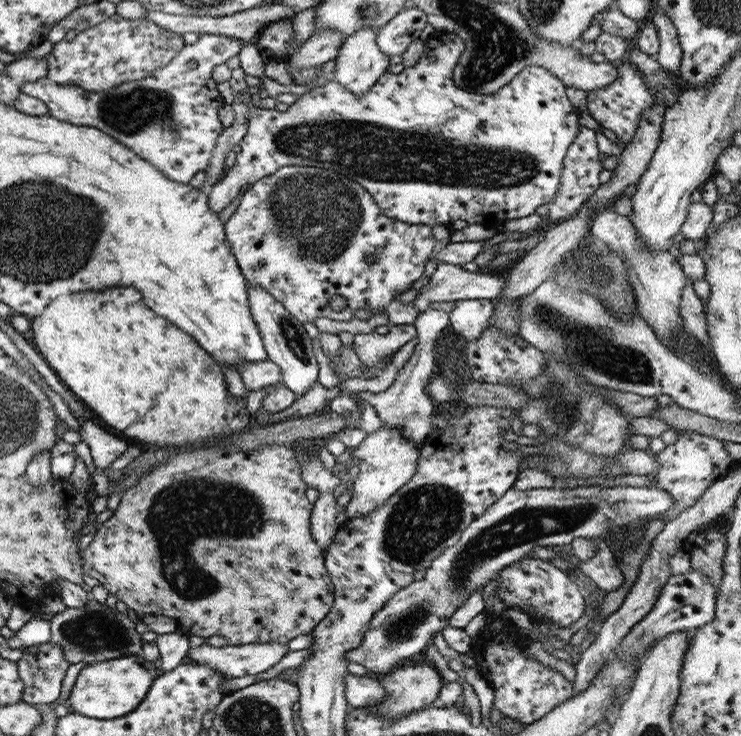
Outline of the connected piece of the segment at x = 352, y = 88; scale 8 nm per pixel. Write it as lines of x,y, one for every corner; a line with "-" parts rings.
359,27
343,40
333,60
333,81
355,96
371,88
389,66
390,57
375,46
376,35
373,27

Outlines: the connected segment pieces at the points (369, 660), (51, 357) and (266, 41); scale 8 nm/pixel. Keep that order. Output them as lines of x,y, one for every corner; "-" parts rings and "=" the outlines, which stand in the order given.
589,485
574,489
549,487
525,491
515,488
506,490
503,496
483,511
483,515
471,520
455,545
433,558
423,571
421,579
411,582
387,599
387,602
371,617
370,628
364,632
361,644
347,652
346,660
349,663
359,664
370,676
384,676
389,671
401,667
401,660
420,658
427,644
431,643
434,633
447,626
447,619
456,608
462,606
473,592
488,584
491,578
495,578
499,570
519,561
523,556
529,556
536,546
557,549
569,546
571,540
575,538
597,540
607,534
611,527
627,525
635,519
660,517
670,509
671,503
670,494
652,487
=
117,286
117,287
107,287
103,290
85,290
83,292
76,292
75,294
65,294
63,296
55,297
41,312
41,315
37,317
33,317
29,319
31,334
33,334
33,344
35,344
36,352
43,358
44,362
53,370
53,372
60,378
60,382
65,385
75,396
79,399
87,409
91,411
91,413
97,414
107,426
111,426
115,432
121,432
123,436
127,436
127,438
133,438
135,441
144,442
145,444
155,444
158,447
185,447
187,442
192,443
195,440
202,440
203,438
209,440
212,439
216,434
228,434
228,432
237,432
244,430
247,427
249,422
250,415
245,410
245,400
247,392
244,397
233,397
227,391
227,385
225,384
225,380
223,379
223,373
221,373
221,369
219,364
215,362
214,358
209,356
209,353
206,350
203,350
196,340
193,340
191,336
187,336
183,330
179,330
179,328
173,328
165,318
159,318
157,314
153,314
149,308
145,308
145,303
142,301
141,295
132,287
132,286
=
281,19
266,25
264,29
260,29
254,39
257,51
269,51
272,61
281,60
286,62
290,58
289,54
285,54
287,45
293,42
293,28
291,27
291,19

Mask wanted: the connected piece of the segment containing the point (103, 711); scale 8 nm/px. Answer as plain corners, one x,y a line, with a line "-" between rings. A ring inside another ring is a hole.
141,655
87,665
79,671
65,703
89,718
119,718
129,714
145,698
158,673
156,663
144,660

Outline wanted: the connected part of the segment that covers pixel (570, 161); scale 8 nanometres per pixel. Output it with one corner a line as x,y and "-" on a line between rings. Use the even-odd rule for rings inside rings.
578,125
578,133
567,147
562,160
561,176
559,176
559,183
561,184
559,184
555,194
546,202
549,220
556,220
558,223
569,218
582,205
582,202
600,186
598,177
603,169
601,162
597,159
596,140
594,131

